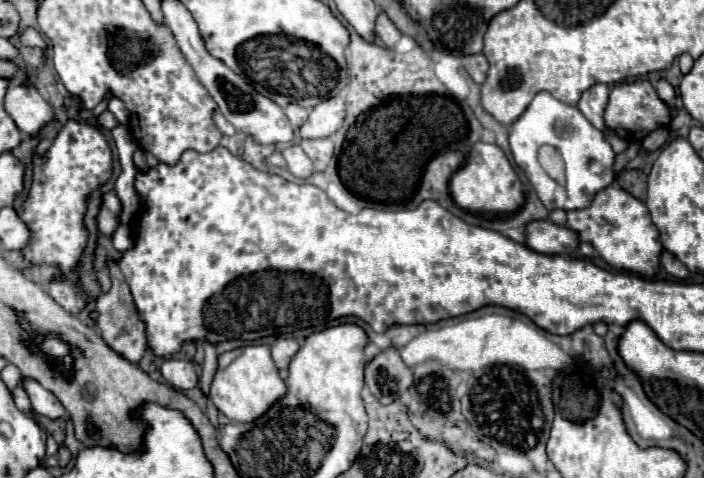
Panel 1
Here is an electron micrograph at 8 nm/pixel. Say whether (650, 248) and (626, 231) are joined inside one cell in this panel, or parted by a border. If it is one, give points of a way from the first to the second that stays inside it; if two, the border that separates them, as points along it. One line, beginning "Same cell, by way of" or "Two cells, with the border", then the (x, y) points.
Same cell, by way of (640, 239)

